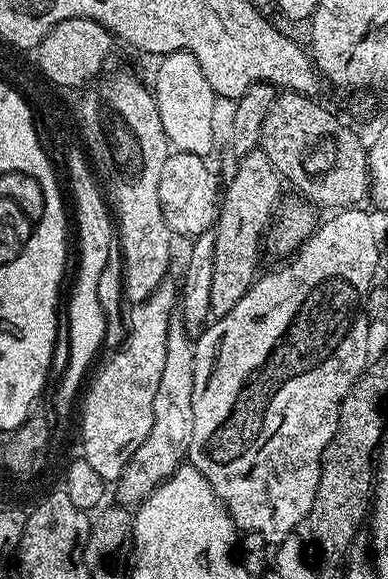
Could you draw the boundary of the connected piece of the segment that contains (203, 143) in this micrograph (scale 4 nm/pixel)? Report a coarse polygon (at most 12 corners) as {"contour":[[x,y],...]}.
{"contour":[[196,56],[161,59],[152,93],[175,151],[209,155],[214,89]]}

